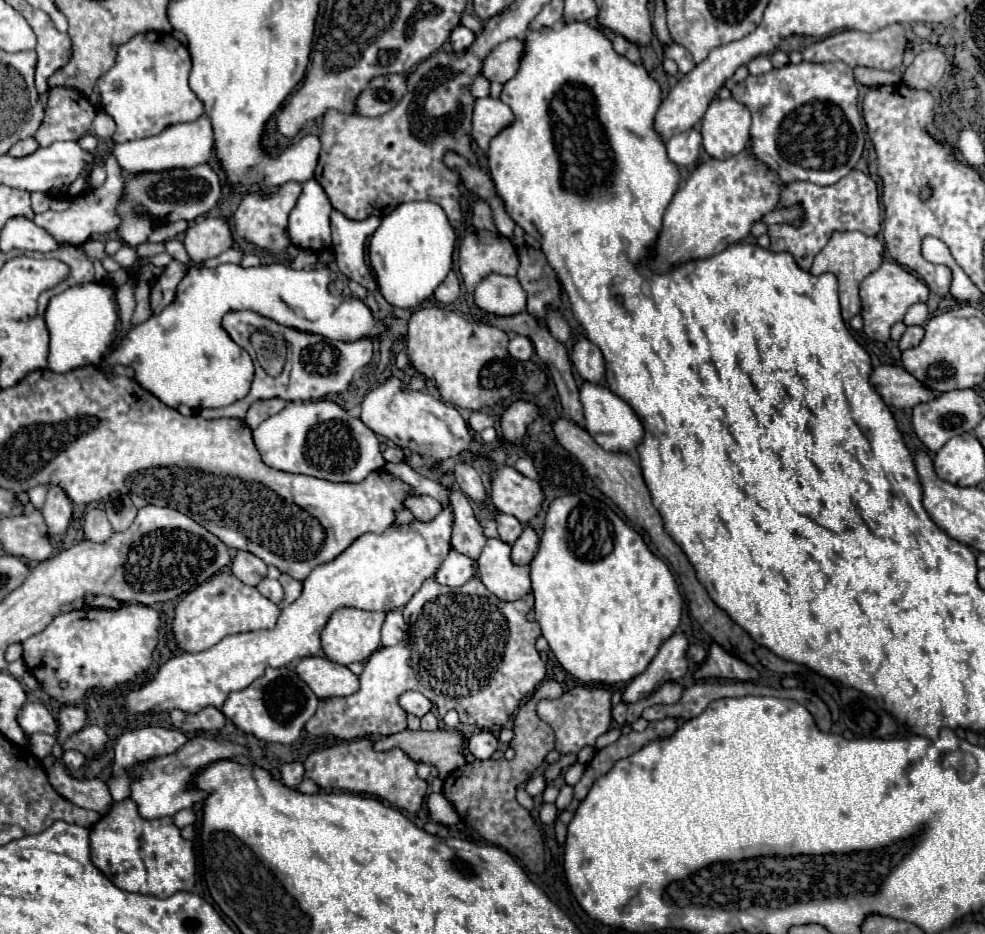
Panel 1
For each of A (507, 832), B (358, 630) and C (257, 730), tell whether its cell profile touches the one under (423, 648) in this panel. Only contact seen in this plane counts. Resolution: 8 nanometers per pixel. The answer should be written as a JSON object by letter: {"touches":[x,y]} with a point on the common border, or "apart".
{"A":{"touches":[527,698]},"B":{"touches":[372,653]},"C":{"touches":[313,715]}}

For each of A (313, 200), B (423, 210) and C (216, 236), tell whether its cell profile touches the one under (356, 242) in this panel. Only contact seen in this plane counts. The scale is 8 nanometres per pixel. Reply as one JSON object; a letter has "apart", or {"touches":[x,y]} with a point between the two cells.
{"A":{"touches":[331,228]},"B":{"touches":[372,271]},"C":"apart"}

